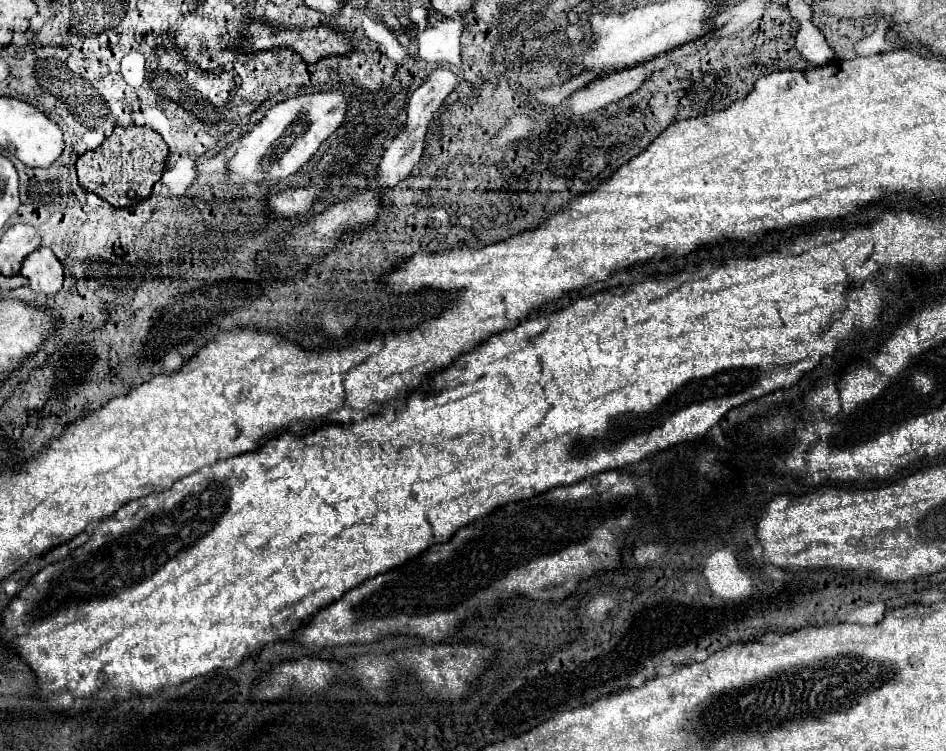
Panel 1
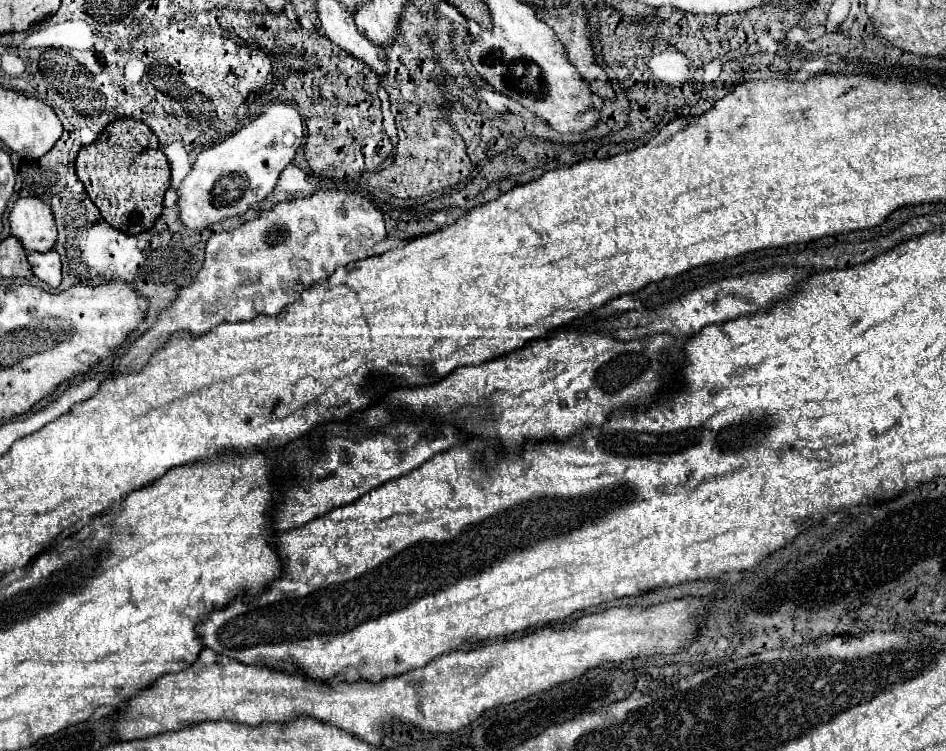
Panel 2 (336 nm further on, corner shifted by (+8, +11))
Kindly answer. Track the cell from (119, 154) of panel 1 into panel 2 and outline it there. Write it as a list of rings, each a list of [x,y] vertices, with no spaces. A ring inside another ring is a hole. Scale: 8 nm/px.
[[[122,118],[108,124],[96,142],[84,146],[76,158],[76,174],[84,182],[90,200],[100,208],[104,220],[124,234],[140,234],[154,226],[162,212],[164,192],[170,186],[170,166],[158,144],[158,138],[144,122],[132,118]]]

